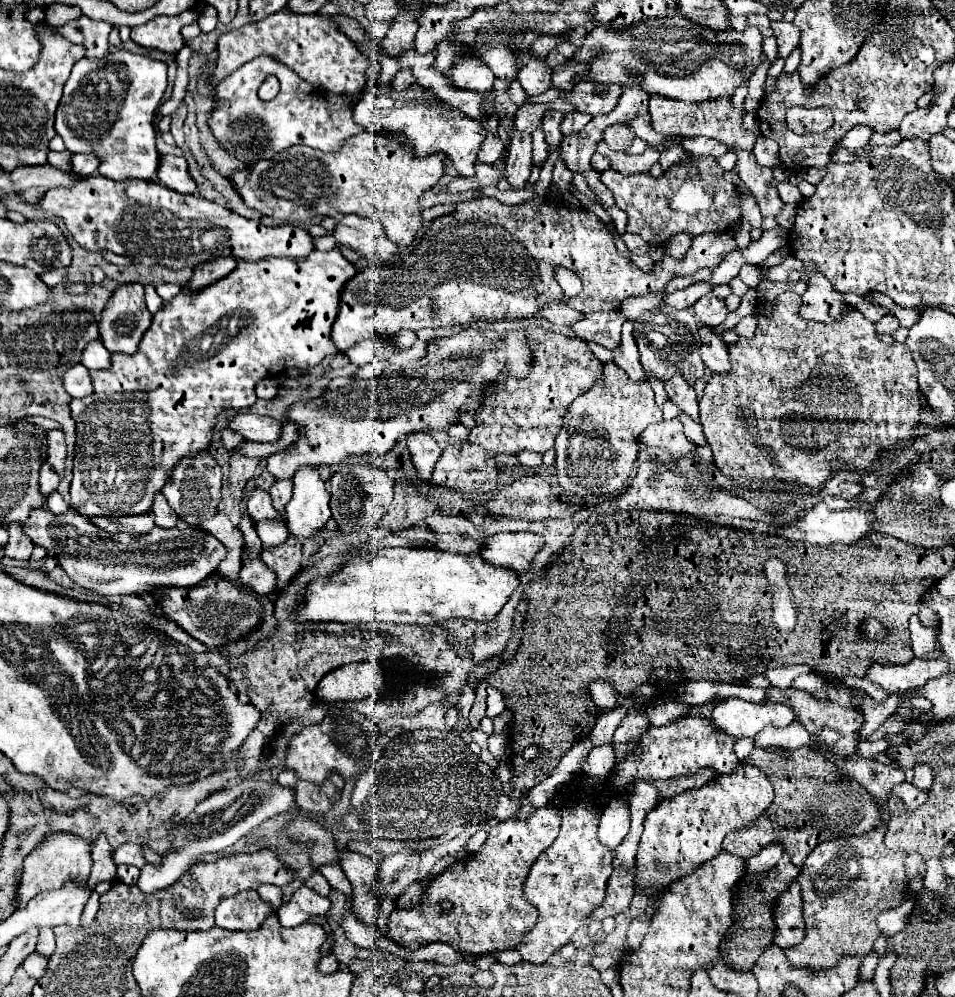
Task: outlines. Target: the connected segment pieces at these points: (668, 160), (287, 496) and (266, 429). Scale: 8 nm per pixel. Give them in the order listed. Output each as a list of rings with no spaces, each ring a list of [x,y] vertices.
[[[667,146],[660,154],[659,163],[663,170],[667,170],[669,166],[673,166],[679,160],[685,160],[689,154],[681,148],[681,146]]]
[[[277,480],[273,486],[271,486],[271,498],[273,498],[273,506],[277,510],[283,510],[285,504],[291,500],[291,480]]]
[[[239,412],[229,418],[227,428],[241,434],[245,440],[275,442],[281,434],[281,420],[273,420],[251,412]]]

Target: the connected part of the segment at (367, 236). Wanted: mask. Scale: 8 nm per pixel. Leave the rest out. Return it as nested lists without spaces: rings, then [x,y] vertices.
[[[355,214],[341,216],[337,228],[333,230],[333,236],[337,244],[361,250],[369,260],[383,262],[397,252],[397,244],[391,244],[391,240],[387,240],[387,234],[383,232],[379,221],[359,218]]]

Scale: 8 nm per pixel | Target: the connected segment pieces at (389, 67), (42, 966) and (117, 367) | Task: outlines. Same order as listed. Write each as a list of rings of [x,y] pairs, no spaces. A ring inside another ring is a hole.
[[[379,48],[373,52],[367,52],[367,56],[375,56],[377,60],[379,60],[379,64],[381,64],[381,84],[389,84],[389,78],[393,78],[395,74],[397,74],[397,70],[399,70],[399,64],[397,64],[397,60],[395,58],[391,58],[391,56],[383,56],[383,52],[379,52]]]
[[[34,952],[27,957],[27,960],[23,960],[21,966],[25,968],[25,972],[27,972],[29,976],[41,978],[43,972],[46,970],[47,958]]]
[[[335,246],[329,252],[319,252],[313,250],[309,256],[301,258],[301,260],[293,260],[293,258],[265,258],[259,262],[237,262],[237,268],[221,278],[219,282],[203,288],[203,292],[195,292],[195,294],[187,294],[185,290],[181,290],[171,302],[167,302],[167,306],[163,310],[159,310],[153,316],[151,328],[143,334],[143,340],[139,342],[139,352],[135,352],[133,356],[127,354],[115,354],[111,356],[111,368],[99,370],[99,372],[91,372],[91,382],[93,382],[93,394],[87,398],[73,398],[69,402],[71,408],[71,416],[77,424],[77,446],[75,446],[75,460],[73,460],[73,482],[71,482],[71,506],[79,512],[85,514],[89,518],[93,516],[129,516],[129,514],[143,514],[151,510],[153,504],[153,494],[159,492],[163,488],[163,484],[167,482],[167,478],[171,476],[171,468],[179,462],[179,458],[183,458],[185,454],[191,452],[199,452],[205,450],[211,442],[211,430],[215,426],[215,414],[219,414],[223,408],[247,408],[251,406],[257,396],[255,396],[255,384],[261,378],[277,378],[279,374],[283,374],[283,370],[289,368],[299,368],[299,370],[309,370],[317,364],[321,364],[327,356],[331,356],[333,352],[337,352],[335,344],[329,342],[331,336],[331,324],[337,316],[337,308],[339,308],[339,292],[343,288],[343,284],[355,274],[355,266],[341,254],[341,250]],[[115,438],[119,438],[121,446],[115,446]],[[119,452],[119,488],[111,486],[115,484],[115,458]]]

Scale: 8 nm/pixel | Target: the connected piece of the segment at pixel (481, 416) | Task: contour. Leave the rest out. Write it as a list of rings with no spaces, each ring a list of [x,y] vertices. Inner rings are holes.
[[[529,326],[521,332],[525,334],[533,356],[529,376],[515,378],[511,372],[499,372],[497,380],[483,388],[481,406],[479,412],[475,412],[475,426],[467,443],[448,446],[435,464],[431,480],[437,480],[459,494],[493,494],[497,490],[499,480],[495,476],[495,454],[517,454],[519,450],[543,454],[553,448],[567,406],[579,394],[589,390],[601,374],[603,364],[593,356],[583,340],[543,326]],[[525,404],[531,404],[531,408],[521,408]]]

